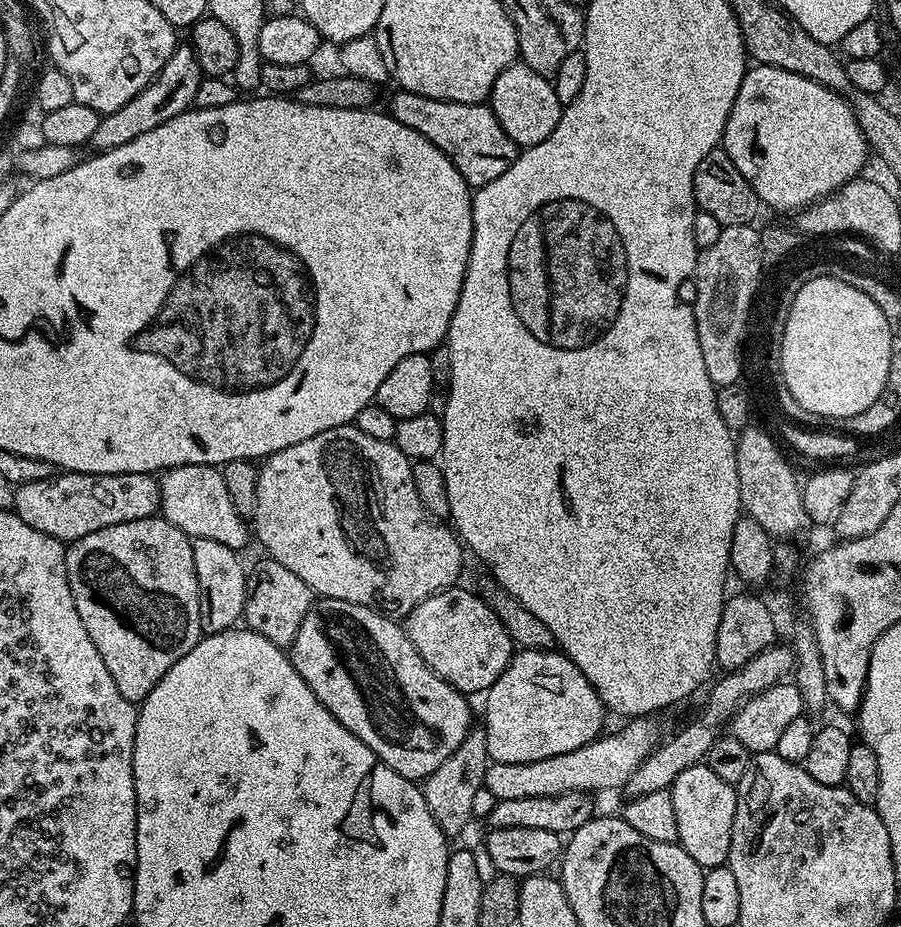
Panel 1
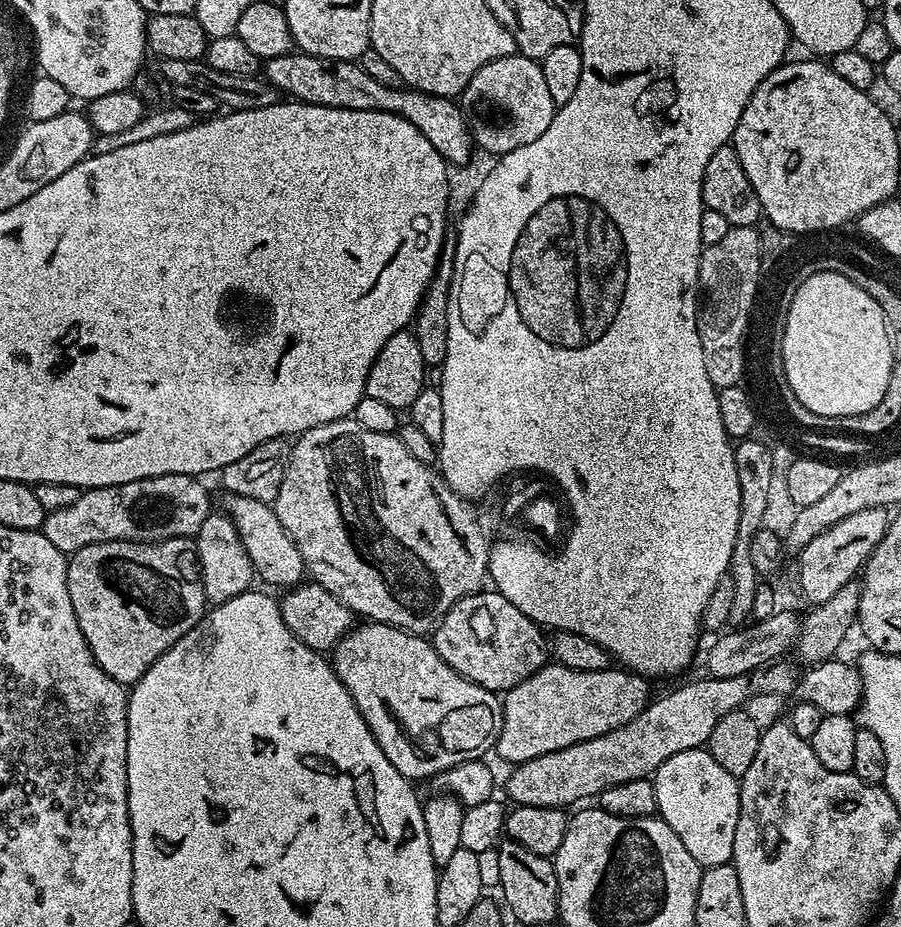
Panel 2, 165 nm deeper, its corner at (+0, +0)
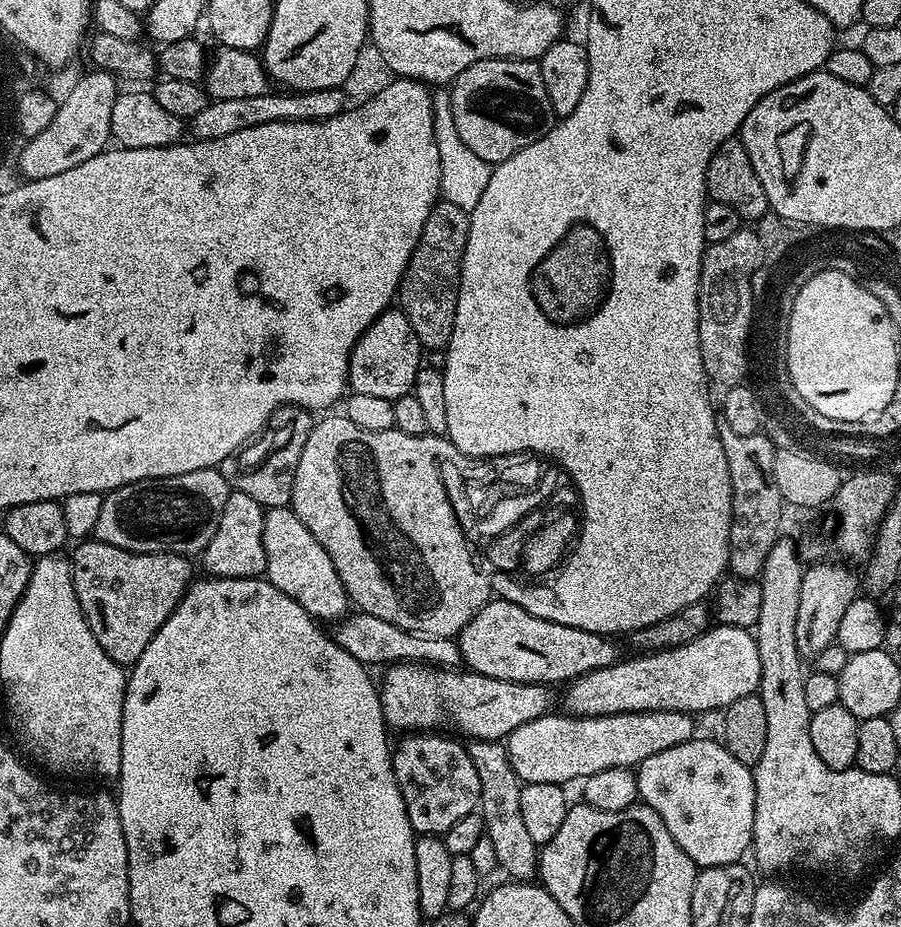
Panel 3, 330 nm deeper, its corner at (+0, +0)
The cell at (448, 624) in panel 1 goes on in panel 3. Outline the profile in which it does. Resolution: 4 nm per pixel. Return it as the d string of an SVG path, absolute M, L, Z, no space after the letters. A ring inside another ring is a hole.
M499 598L489 599L488 603L482 606L482 610L478 610L478 614L474 614L470 622L466 622L458 637L461 661L471 671L490 678L502 678L506 682L549 686L555 686L559 680L564 680L563 682L577 680L582 674L602 670L616 663L618 653L615 650L616 644L612 640L615 639L599 632L587 632L578 630L574 626L562 626L558 622L543 620L522 610L522 606Z

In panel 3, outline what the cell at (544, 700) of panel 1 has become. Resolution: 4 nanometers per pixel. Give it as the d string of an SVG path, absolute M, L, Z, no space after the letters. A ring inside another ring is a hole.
M734 626L709 627L694 642L650 652L634 657L634 660L617 659L616 663L602 670L587 672L571 681L564 692L565 713L574 716L609 716L623 712L712 712L730 707L738 698L753 695L760 687L762 662L758 658L756 637L749 629Z

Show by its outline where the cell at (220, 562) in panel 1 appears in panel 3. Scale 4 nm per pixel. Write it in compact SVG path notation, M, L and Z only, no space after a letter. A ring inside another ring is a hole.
M229 491L222 518L218 518L218 530L204 548L205 573L222 578L250 578L255 580L266 573L266 546L262 546L262 526L266 509L254 498L241 492Z

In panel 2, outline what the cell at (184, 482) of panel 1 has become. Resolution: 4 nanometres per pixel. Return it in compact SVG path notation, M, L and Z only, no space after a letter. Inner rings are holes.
M229 495L226 511L228 517L240 535L242 546L246 546L246 554L252 559L252 570L268 584L277 584L280 590L287 590L303 581L306 569L302 562L302 554L298 554L298 546L286 534L282 522L278 522L278 514L273 505L266 502L257 502L255 498L242 498Z

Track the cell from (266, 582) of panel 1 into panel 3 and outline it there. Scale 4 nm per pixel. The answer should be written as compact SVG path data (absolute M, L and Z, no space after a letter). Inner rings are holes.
M359 610L353 611L345 615L335 625L335 628L336 644L342 646L346 654L358 658L358 662L365 666L373 666L372 664L391 666L401 662L419 662L429 666L456 670L462 664L460 645L455 639L446 636L417 636L416 633L402 630L390 622L382 622L382 618L374 618L374 614L366 614Z

